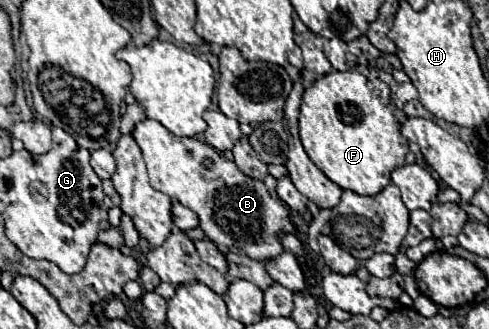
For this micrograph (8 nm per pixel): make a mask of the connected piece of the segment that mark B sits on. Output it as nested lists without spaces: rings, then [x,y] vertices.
[[[154,119],[138,121],[132,129],[132,137],[144,155],[150,185],[192,209],[200,217],[200,229],[204,229],[216,245],[224,243],[230,251],[246,253],[258,261],[282,253],[280,233],[292,233],[294,225],[290,223],[286,207],[278,197],[266,191],[262,181],[246,177],[214,147],[194,137],[176,137]]]

